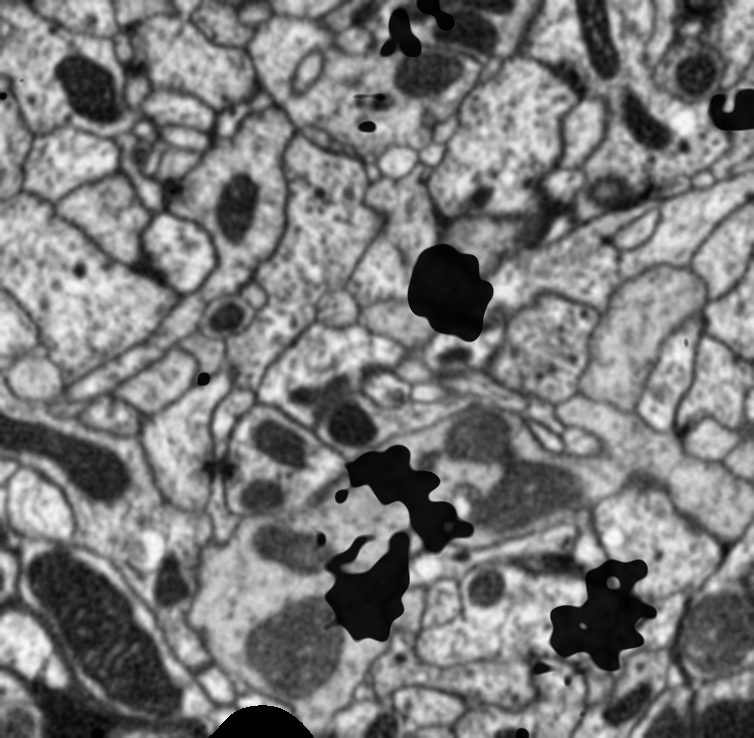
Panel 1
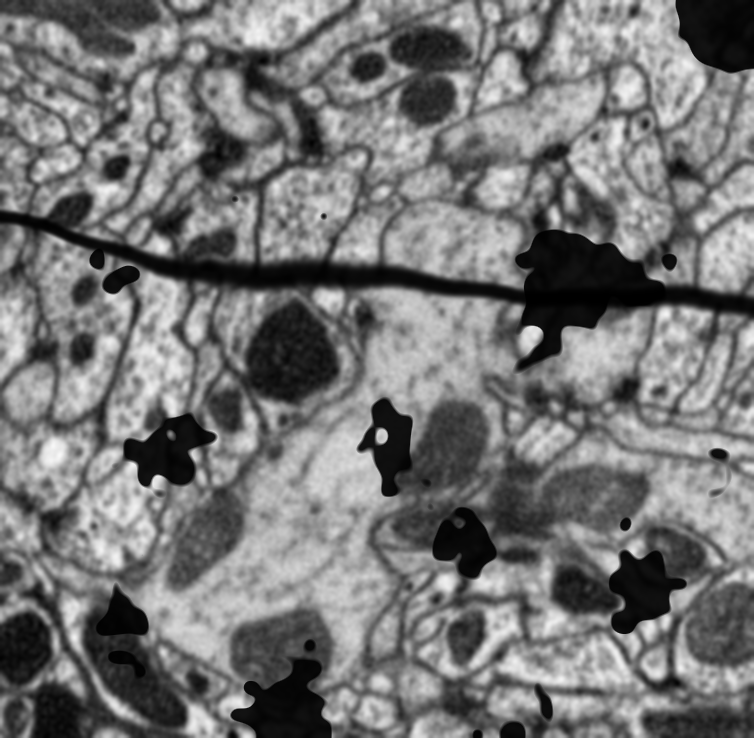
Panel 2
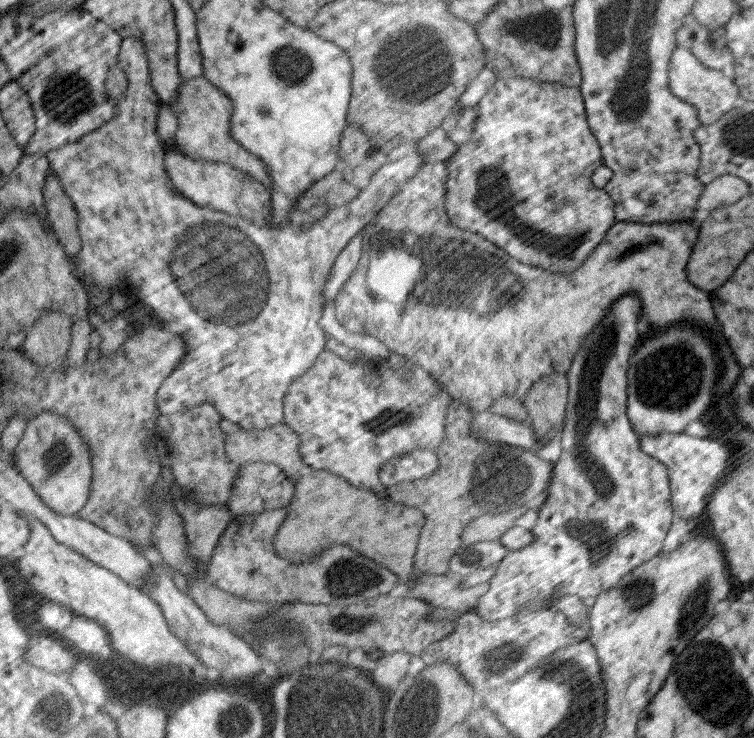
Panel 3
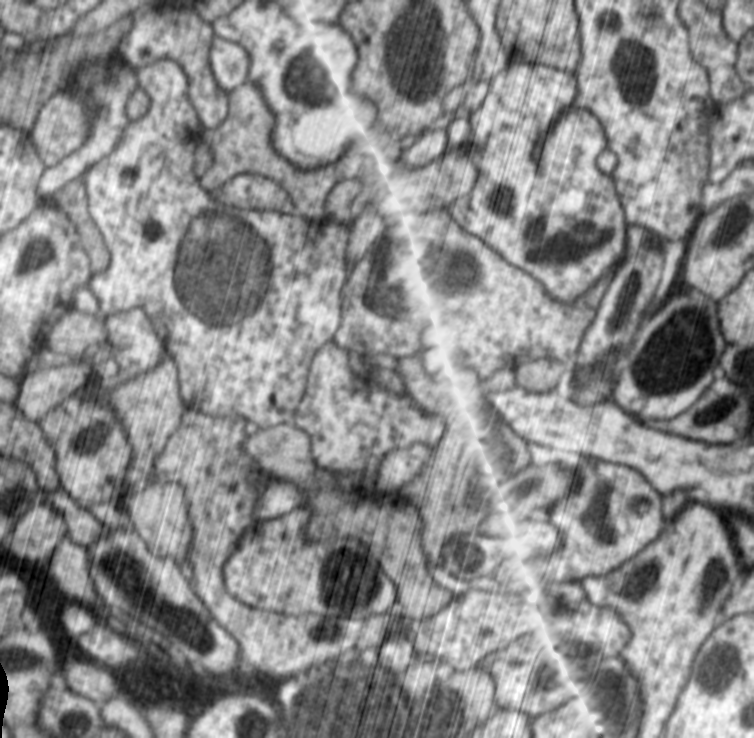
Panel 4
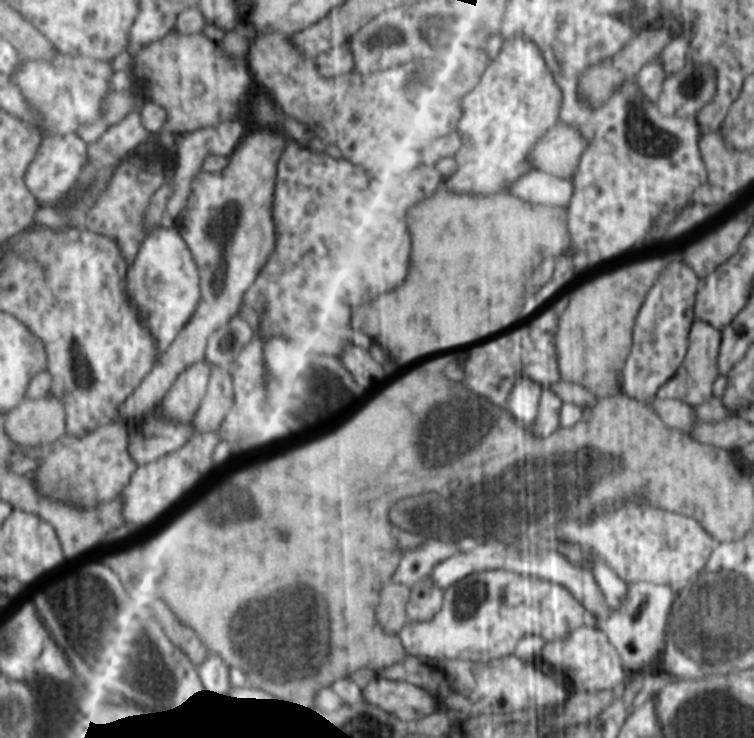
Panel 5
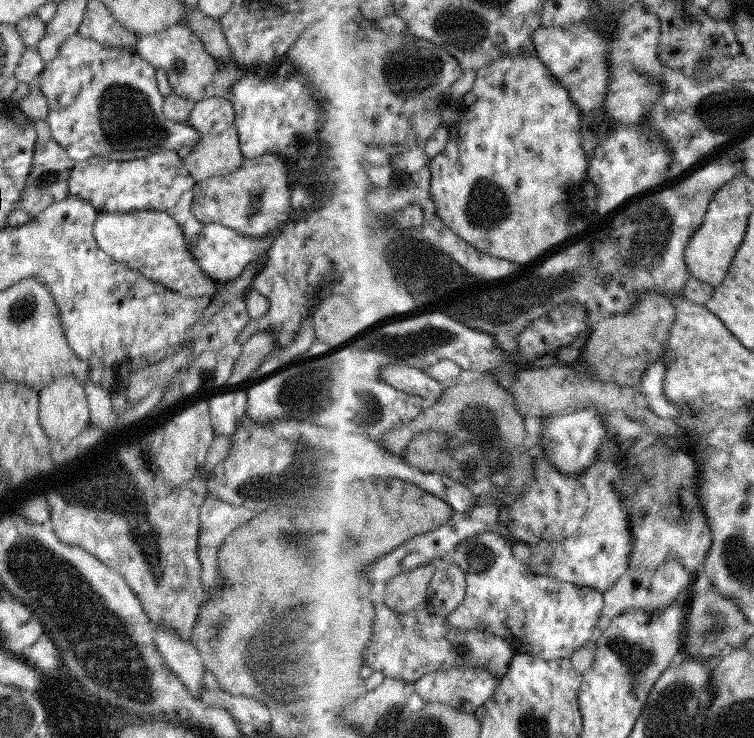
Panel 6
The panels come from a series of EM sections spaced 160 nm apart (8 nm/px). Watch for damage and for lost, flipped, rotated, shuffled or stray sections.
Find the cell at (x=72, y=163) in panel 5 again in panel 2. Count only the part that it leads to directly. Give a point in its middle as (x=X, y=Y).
(x=59, y=162)

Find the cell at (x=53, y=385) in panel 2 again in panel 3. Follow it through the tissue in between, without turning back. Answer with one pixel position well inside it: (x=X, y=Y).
(x=49, y=344)

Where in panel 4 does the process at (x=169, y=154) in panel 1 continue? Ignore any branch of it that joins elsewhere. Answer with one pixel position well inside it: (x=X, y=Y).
(x=250, y=132)

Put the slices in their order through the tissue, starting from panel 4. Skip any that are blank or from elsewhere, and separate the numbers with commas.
4, 3, 6, 1, 5, 2

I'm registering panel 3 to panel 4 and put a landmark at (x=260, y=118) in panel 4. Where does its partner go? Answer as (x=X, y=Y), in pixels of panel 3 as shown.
(x=238, y=106)

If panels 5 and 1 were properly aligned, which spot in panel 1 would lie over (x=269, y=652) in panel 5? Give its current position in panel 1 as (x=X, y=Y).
(x=281, y=672)

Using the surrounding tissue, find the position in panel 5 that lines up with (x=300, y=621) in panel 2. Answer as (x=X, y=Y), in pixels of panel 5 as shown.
(x=299, y=606)

